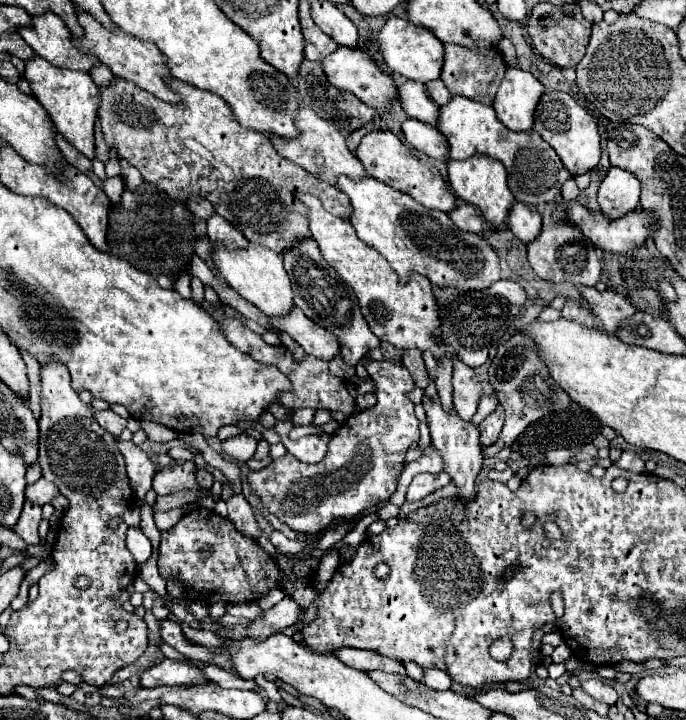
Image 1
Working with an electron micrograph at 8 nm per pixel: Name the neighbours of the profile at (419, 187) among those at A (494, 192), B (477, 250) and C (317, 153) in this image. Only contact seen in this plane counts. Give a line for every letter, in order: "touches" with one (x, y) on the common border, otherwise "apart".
A: touches (454, 194)
B: touches (406, 193)
C: touches (361, 163)

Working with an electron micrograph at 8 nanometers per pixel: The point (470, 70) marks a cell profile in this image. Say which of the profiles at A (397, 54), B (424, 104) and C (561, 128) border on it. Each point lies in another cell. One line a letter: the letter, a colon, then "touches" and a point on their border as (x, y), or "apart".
A: touches (443, 61)
B: apart
C: apart

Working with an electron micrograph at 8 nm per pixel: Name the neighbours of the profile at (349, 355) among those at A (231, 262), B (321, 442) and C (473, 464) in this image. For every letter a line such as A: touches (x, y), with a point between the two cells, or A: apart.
A: touches (289, 279)
B: apart
C: apart

